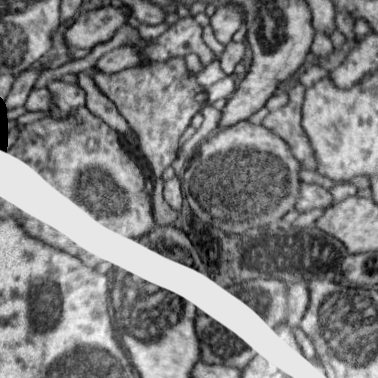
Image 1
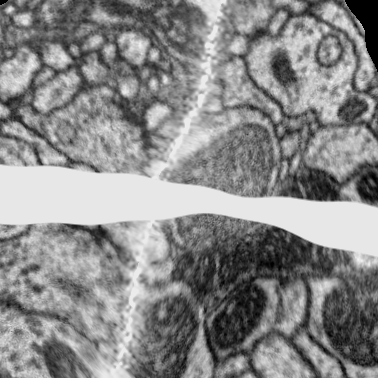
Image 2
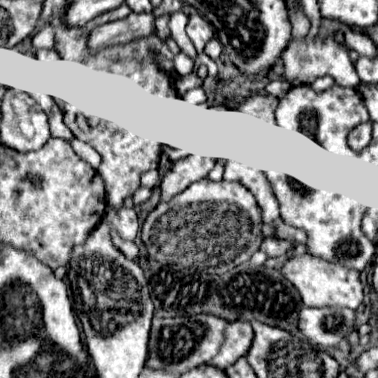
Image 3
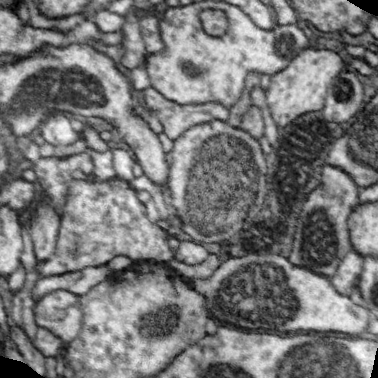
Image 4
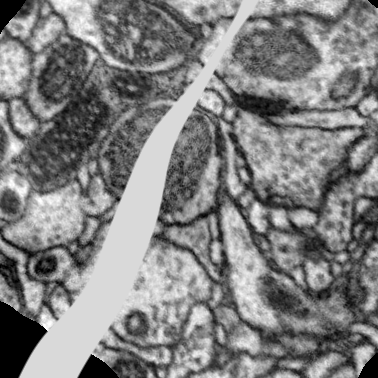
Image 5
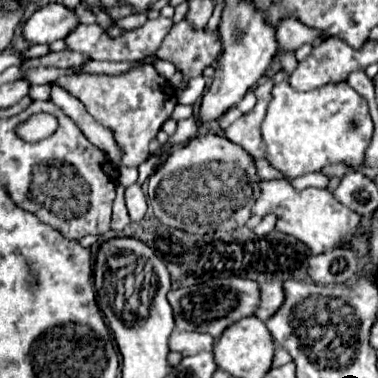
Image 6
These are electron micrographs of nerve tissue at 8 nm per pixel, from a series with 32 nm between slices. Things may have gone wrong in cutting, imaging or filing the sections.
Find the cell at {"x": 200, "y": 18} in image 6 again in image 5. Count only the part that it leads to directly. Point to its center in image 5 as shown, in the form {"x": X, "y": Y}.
{"x": 318, "y": 278}

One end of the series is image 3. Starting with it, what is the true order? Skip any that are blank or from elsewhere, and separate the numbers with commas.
3, 2, 4, 1, 5, 6

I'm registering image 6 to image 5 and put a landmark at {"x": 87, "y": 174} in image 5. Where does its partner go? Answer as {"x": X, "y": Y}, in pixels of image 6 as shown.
{"x": 266, "y": 219}

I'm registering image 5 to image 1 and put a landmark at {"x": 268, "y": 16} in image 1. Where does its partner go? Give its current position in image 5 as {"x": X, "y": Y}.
{"x": 290, "y": 305}

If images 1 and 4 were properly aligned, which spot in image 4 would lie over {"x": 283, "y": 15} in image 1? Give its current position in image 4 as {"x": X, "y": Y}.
{"x": 75, "y": 73}

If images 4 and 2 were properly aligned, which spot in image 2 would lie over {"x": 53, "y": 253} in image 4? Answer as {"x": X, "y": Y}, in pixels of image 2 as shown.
{"x": 47, "y": 117}

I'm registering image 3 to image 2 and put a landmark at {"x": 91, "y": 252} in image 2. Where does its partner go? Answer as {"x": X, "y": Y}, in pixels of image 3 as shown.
{"x": 82, "y": 188}

